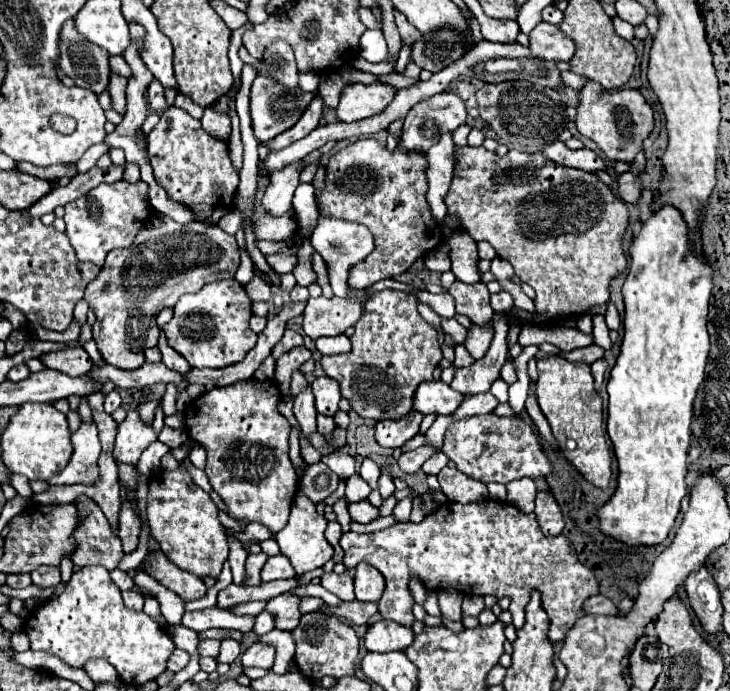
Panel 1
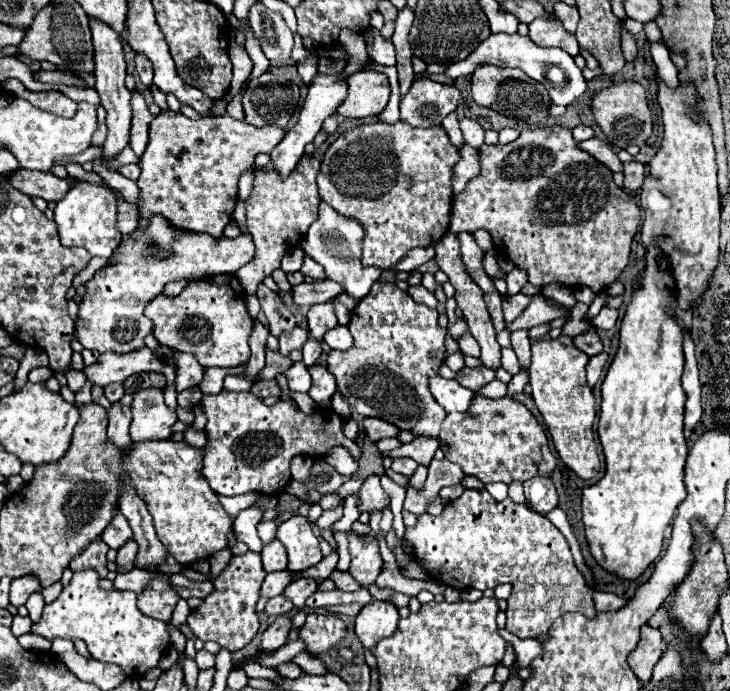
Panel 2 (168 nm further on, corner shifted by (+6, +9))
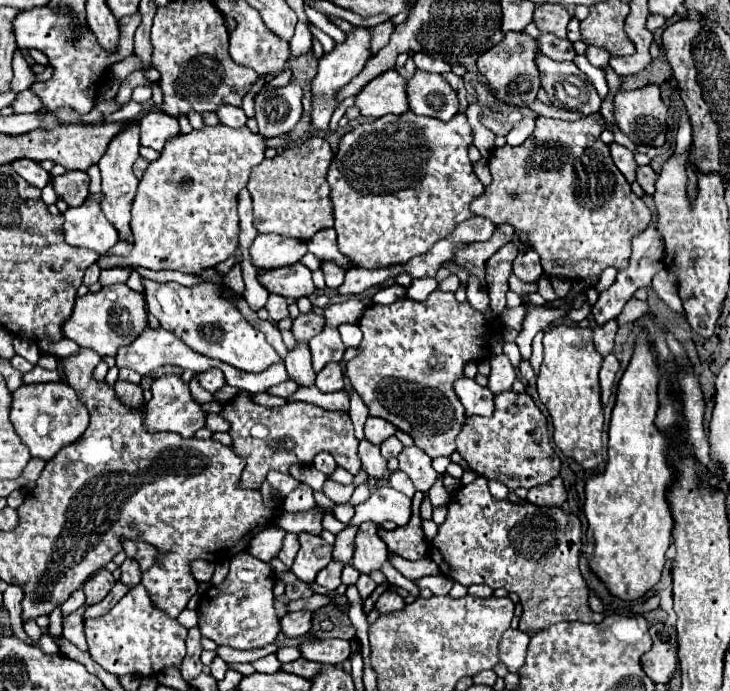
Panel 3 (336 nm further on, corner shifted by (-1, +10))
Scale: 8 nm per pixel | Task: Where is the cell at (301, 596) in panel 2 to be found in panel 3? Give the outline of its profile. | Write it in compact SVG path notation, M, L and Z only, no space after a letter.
M329 562L315 578L315 582L327 590L335 590L339 584L341 584L341 570L343 570L343 564L339 562Z

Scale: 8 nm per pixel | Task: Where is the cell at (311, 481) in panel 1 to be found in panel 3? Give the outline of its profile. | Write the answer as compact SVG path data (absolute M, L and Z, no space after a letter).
M337 466L335 472L331 472L327 478L333 480L333 482L339 482L339 484L351 484L351 482L353 482L353 474L347 472L347 470L341 468L341 466Z

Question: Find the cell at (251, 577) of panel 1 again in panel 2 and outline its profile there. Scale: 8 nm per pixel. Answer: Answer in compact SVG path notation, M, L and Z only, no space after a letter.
M248 551L244 555L232 557L228 567L212 581L214 591L188 615L188 627L202 641L216 641L228 651L244 649L258 633L260 619L256 615L256 601L260 599L260 587L266 573L260 555Z

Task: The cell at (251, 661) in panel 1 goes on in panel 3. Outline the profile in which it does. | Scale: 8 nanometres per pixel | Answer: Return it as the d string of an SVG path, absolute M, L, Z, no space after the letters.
M287 612L281 618L281 632L287 638L297 638L303 636L311 630L311 612Z

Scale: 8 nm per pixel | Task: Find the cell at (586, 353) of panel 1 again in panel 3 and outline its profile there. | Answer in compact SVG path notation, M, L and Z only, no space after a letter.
M611 320L611 322L605 322L605 324L595 324L591 326L593 330L593 344L595 344L595 350L601 354L601 356L607 356L611 354L613 350L613 338L615 338L615 332L617 332L617 322Z

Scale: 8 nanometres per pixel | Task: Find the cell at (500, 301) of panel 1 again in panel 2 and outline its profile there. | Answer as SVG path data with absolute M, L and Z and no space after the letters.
M514 267L508 275L506 275L506 283L508 283L508 297L510 295L516 295L516 293L520 293L520 289L526 285L526 279L528 277L528 273L524 273L524 269L520 269L520 267Z

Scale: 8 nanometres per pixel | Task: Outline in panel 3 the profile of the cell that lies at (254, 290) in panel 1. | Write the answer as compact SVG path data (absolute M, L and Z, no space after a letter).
M269 294L269 300L265 304L269 318L273 322L281 322L283 318L289 318L289 310L287 310L287 298L277 296L277 294Z

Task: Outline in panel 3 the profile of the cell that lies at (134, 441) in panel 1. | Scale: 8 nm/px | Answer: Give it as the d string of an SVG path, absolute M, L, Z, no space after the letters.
M163 376L151 384L153 398L145 404L143 424L149 432L175 432L183 438L191 438L199 428L205 426L205 412L201 406L191 398L189 386L179 376Z

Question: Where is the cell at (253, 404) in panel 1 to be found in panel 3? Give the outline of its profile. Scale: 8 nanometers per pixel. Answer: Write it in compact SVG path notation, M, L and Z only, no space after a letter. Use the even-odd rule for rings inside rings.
M239 390L237 396L223 406L219 416L225 418L231 426L231 448L245 460L239 488L259 490L271 470L289 474L293 464L309 464L319 452L333 454L335 462L347 468L351 474L357 474L361 468L361 460L357 456L359 440L353 434L353 424L347 412L329 412L307 402L287 402L281 408L265 408L257 404L249 392ZM255 428L265 428L265 432L255 434Z

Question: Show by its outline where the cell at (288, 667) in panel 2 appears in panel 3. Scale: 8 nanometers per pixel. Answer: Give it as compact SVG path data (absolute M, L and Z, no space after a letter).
M269 654L269 656L265 656L265 658L259 658L259 660L255 660L253 662L253 668L257 670L257 672L277 672L277 670L281 670L281 662L277 660L277 656L275 654Z

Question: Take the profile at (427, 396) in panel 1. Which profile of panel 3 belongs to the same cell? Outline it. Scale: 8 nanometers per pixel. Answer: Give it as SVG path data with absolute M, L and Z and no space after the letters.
M459 378L455 382L455 394L461 400L467 416L491 416L493 412L493 392L479 386L471 378Z

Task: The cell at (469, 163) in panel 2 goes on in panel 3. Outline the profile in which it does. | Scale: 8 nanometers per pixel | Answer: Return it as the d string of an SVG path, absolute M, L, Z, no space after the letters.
M477 160L475 164L473 164L473 170L475 170L475 174L477 174L477 178L483 182L483 186L487 186L489 182L491 182L491 174L489 174L489 166L487 166L488 161Z

